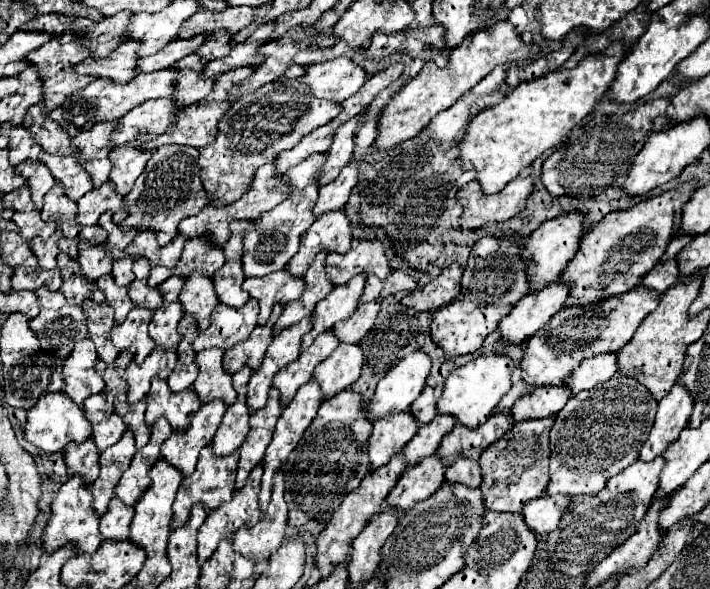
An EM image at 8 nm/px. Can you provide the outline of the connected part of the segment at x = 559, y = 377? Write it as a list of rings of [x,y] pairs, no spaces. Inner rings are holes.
[[[637,286],[627,294],[613,296],[609,300],[601,300],[599,304],[589,304],[581,308],[563,308],[557,312],[545,328],[533,334],[529,338],[525,354],[521,358],[521,378],[529,386],[529,390],[541,388],[541,386],[561,386],[563,380],[581,364],[581,360],[607,354],[607,352],[619,352],[635,334],[637,326],[645,320],[645,316],[659,304],[657,292],[651,292],[649,288]]]

